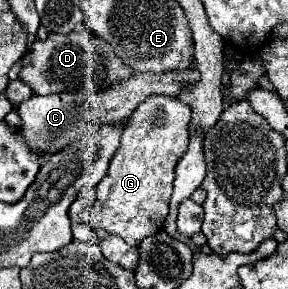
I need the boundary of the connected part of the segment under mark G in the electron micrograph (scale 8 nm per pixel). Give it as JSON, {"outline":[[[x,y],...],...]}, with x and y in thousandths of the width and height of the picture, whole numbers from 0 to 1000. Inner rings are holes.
{"outline":[[[521,332],[444,408],[417,505],[382,554],[368,609],[340,637],[340,692],[278,747],[285,768],[410,810],[438,844],[479,851],[507,817],[569,789],[597,671],[604,581],[653,512],[660,367],[590,332]]]}

